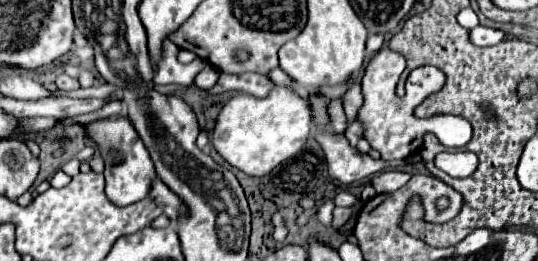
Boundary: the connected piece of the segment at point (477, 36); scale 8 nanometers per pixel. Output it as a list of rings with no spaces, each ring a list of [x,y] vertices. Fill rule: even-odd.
[[[476,26],[470,30],[470,40],[476,46],[494,46],[504,40],[504,32],[494,30],[494,28],[486,28],[486,26]]]

